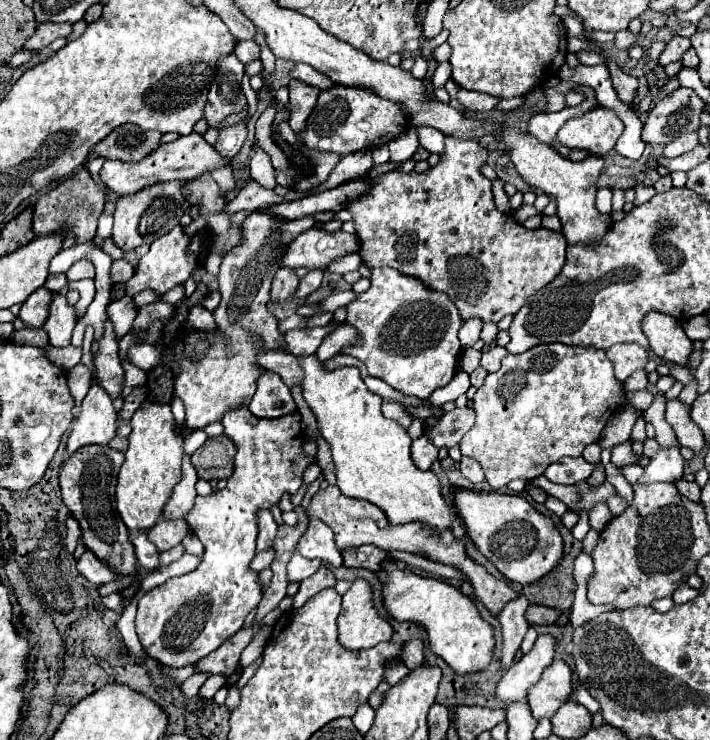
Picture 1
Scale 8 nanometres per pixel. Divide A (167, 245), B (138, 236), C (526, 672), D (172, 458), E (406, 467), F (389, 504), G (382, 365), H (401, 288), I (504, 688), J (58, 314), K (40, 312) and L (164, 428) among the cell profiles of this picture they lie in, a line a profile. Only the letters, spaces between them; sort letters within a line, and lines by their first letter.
A
B
C I
D L
E F
G H
J
K

